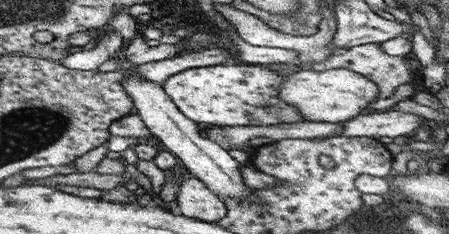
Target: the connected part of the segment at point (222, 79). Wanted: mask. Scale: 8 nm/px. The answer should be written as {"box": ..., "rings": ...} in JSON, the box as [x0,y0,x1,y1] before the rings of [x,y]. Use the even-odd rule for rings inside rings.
{"box":[162,65,303,125],"rings":[[[217,65],[197,67],[168,78],[162,86],[176,103],[179,111],[195,120],[198,125],[280,125],[299,123],[303,114],[280,98],[283,75],[265,68],[264,65]]]}

